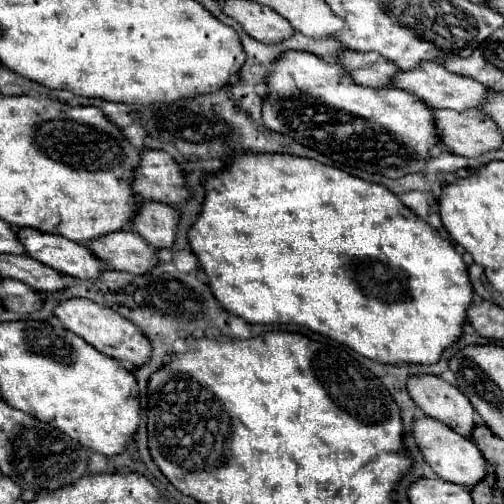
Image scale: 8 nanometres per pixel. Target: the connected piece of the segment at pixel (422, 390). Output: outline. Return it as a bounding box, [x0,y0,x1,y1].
[408,375,476,437]

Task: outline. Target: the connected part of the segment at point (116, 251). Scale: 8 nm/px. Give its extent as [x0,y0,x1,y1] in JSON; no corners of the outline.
[88,231,158,275]

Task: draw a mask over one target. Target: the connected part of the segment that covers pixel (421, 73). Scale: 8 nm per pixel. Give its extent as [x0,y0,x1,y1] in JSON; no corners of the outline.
[396,61,490,111]

